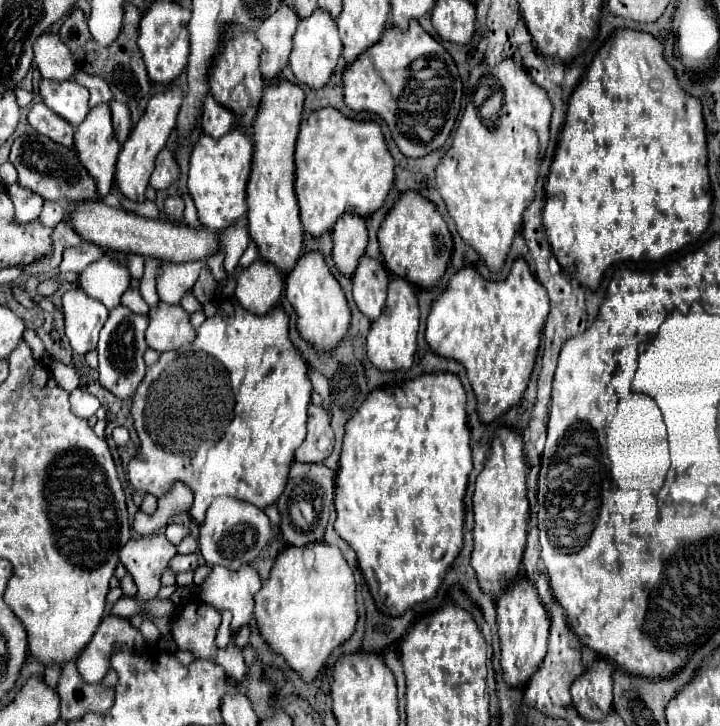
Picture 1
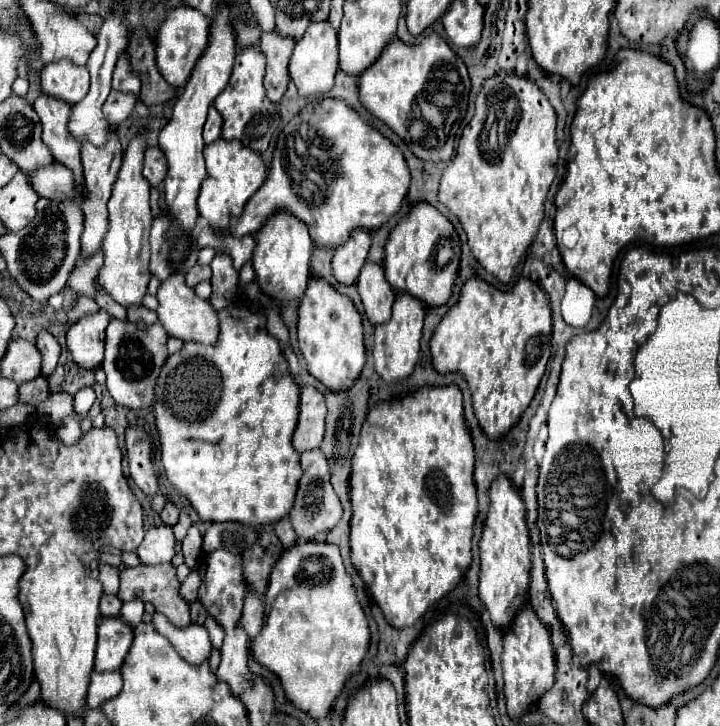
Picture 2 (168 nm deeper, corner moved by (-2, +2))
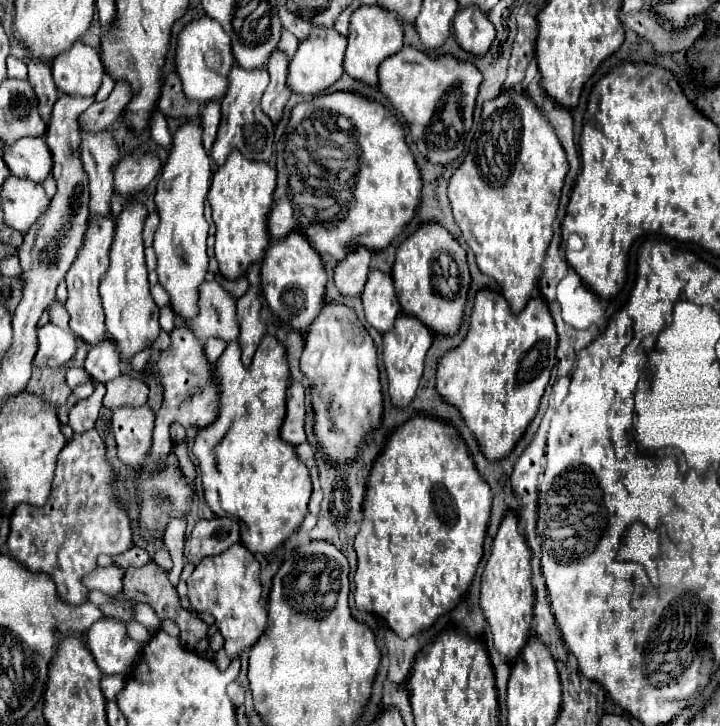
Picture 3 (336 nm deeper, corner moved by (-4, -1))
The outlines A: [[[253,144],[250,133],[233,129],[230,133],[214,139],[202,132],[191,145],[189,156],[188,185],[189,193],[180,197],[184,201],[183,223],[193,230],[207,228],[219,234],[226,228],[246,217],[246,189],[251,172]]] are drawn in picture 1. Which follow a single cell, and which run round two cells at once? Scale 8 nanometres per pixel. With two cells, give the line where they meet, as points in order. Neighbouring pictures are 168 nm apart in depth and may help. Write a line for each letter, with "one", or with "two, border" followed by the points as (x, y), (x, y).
A: two, border (189, 193), (195, 205), (198, 220), (205, 227)

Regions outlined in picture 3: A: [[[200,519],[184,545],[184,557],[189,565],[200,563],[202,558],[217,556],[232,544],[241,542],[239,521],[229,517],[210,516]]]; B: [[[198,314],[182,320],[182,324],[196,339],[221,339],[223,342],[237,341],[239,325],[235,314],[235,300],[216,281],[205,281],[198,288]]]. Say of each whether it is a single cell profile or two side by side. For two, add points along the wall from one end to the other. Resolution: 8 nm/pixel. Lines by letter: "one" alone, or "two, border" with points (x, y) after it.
A: one
B: one

